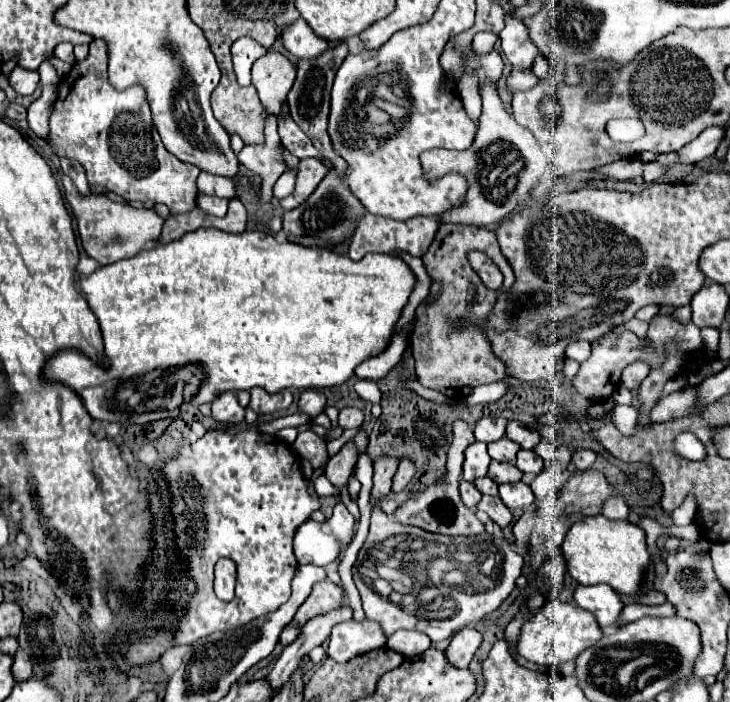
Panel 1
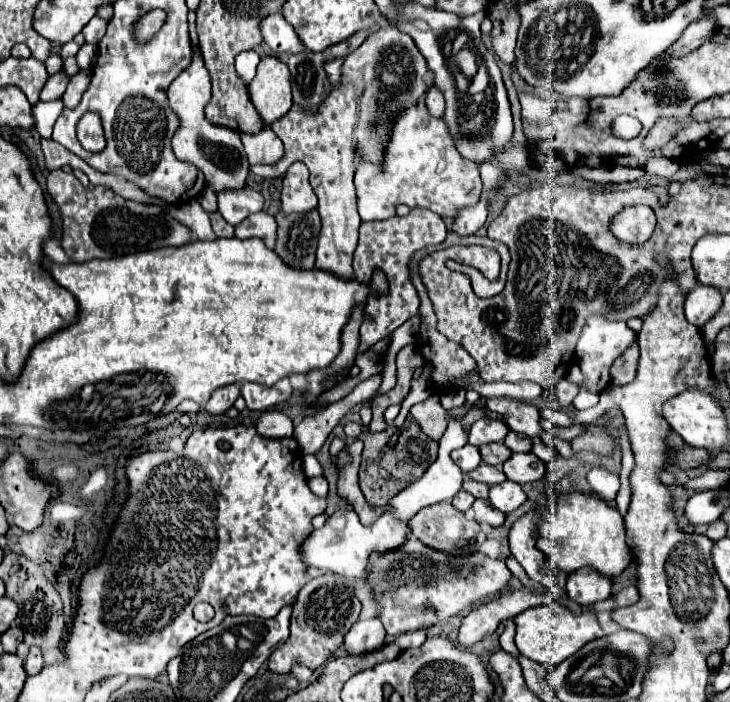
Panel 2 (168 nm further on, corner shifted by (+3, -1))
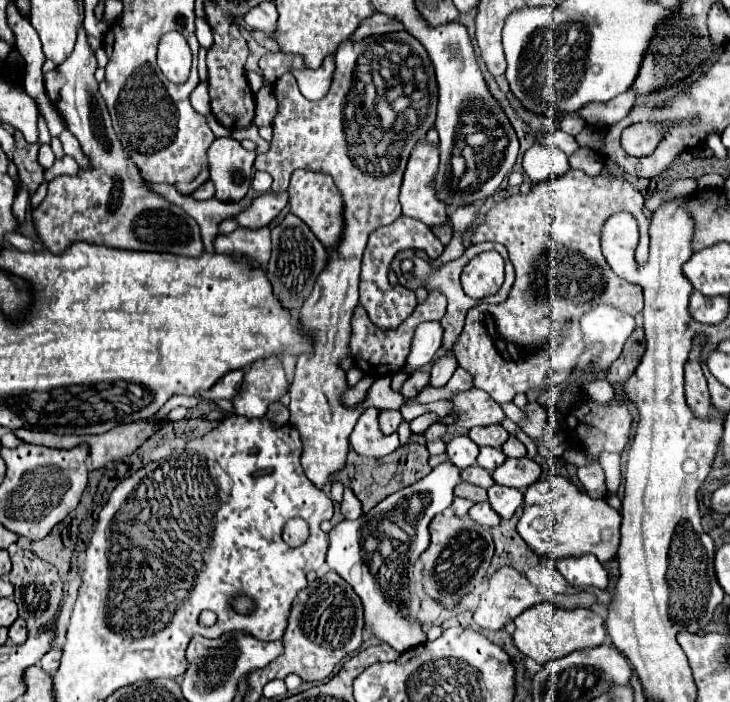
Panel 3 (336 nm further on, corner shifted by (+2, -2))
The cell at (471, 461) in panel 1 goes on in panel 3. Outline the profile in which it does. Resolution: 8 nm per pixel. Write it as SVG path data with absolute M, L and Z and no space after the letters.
M454 437L448 445L446 445L446 455L448 461L460 469L466 469L470 465L476 463L478 457L478 445L474 445L472 439L468 437Z

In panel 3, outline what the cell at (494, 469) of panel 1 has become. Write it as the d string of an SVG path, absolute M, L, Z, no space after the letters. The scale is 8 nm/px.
M470 465L470 467L462 469L462 471L460 471L460 479L462 479L462 481L468 481L468 483L474 483L474 485L478 485L478 487L484 487L484 489L488 489L488 487L494 485L492 475L490 475L486 469L478 467L478 465Z

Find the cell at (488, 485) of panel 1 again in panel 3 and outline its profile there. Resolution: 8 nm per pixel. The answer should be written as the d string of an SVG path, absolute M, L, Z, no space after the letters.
M458 483L456 489L454 489L454 495L456 495L456 497L470 499L470 501L474 501L474 503L478 503L478 501L486 501L486 499L488 499L486 489L478 487L478 485L472 485L472 483Z

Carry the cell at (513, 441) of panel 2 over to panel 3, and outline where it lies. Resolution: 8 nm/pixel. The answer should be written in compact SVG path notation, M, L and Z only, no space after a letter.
M510 437L510 439L502 445L502 453L504 453L506 457L526 457L526 447L524 447L518 439Z

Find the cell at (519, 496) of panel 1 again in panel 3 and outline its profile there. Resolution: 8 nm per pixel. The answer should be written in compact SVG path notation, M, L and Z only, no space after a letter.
M492 485L488 489L488 501L502 519L510 519L514 515L514 511L522 505L522 499L524 499L524 495L520 489L510 489L510 487L502 487L502 485Z

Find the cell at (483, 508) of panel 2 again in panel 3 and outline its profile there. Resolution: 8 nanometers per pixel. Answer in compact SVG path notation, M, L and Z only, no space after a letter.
M476 503L476 505L470 509L470 517L472 517L476 523L484 525L484 527L494 527L494 525L500 523L498 513L496 513L488 503Z

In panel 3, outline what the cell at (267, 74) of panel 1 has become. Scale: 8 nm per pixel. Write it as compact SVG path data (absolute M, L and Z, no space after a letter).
M262 87L256 95L256 111L254 111L254 125L264 127L270 125L276 115L276 97L272 93L272 87Z

